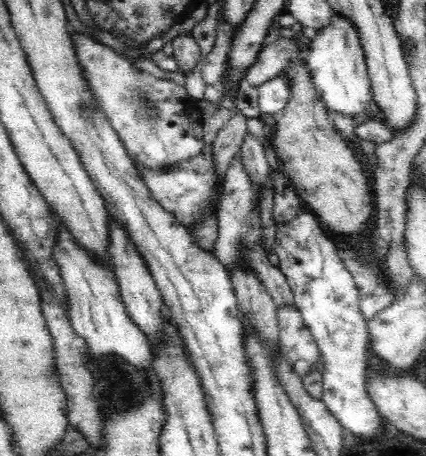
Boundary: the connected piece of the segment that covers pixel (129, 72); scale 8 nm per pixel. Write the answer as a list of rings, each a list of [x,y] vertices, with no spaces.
[[[76,31],[69,34],[74,43],[76,58],[82,67],[82,74],[86,77],[90,90],[134,163],[149,169],[169,169],[181,161],[189,161],[189,157],[197,155],[204,148],[198,100],[189,96],[183,86],[173,80],[159,79],[145,71],[133,68],[128,60],[101,42],[96,42],[91,36],[85,36]]]

